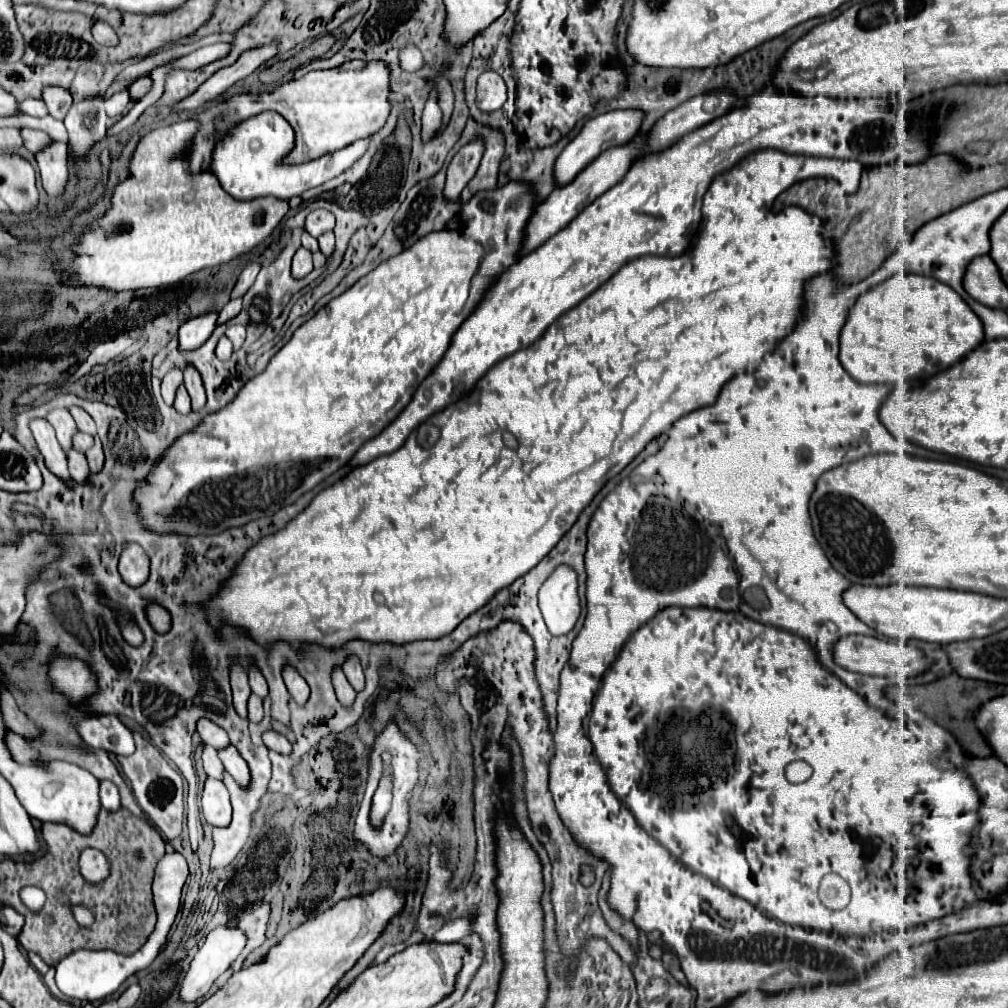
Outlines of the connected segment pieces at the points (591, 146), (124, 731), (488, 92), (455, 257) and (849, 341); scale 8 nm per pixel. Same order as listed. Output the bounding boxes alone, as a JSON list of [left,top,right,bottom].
[[555,109,643,187],[75,715,135,755],[477,71,507,113],[133,183,531,535],[841,273,983,383]]

